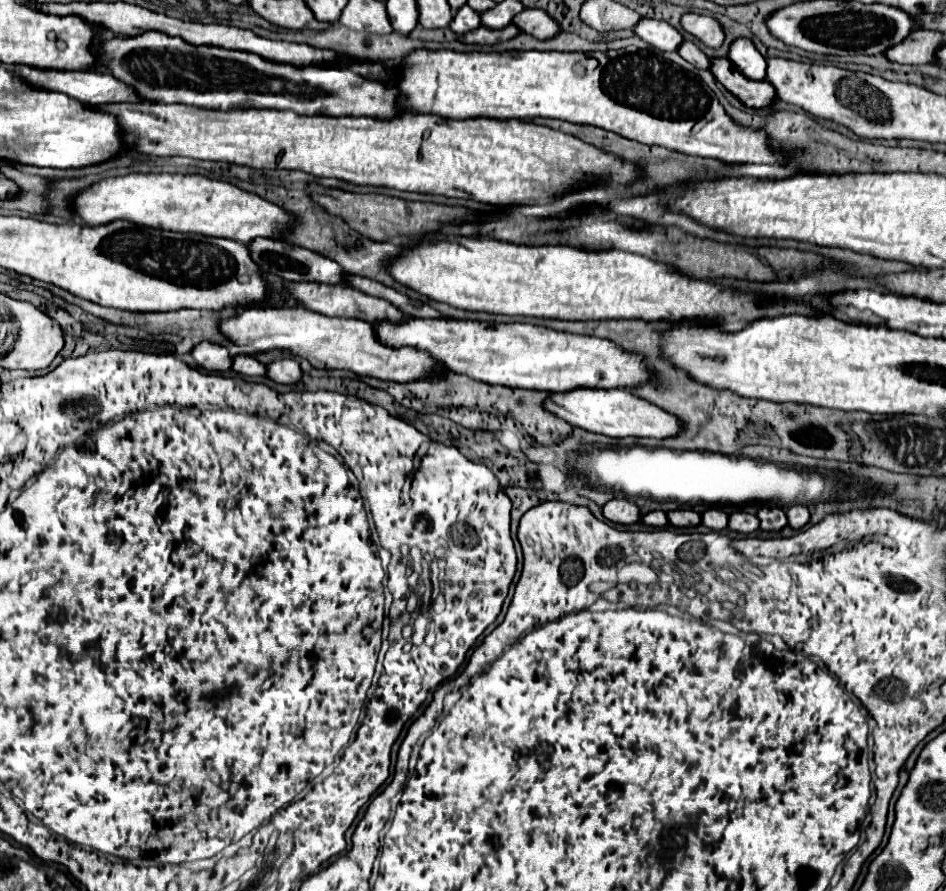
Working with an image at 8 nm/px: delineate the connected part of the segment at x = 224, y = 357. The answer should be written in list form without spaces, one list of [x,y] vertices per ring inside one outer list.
[[[198,342],[192,350],[192,358],[196,360],[198,366],[210,370],[210,372],[226,372],[230,370],[232,358],[228,354],[228,348],[222,344],[214,344],[214,342]]]

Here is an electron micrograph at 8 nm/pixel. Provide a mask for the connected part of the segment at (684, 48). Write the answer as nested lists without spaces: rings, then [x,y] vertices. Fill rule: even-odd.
[[[684,40],[680,46],[678,46],[678,50],[676,50],[684,60],[688,60],[688,62],[692,62],[694,66],[698,66],[698,68],[710,68],[710,58],[694,44],[694,42],[690,42],[690,40]]]

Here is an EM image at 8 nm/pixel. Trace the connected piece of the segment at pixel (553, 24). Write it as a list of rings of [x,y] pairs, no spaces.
[[[524,10],[512,20],[514,26],[518,26],[520,32],[530,34],[538,40],[554,38],[560,32],[560,26],[556,20],[552,20],[544,10]]]

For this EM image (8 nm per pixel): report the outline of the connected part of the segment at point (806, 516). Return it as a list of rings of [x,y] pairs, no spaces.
[[[790,506],[790,508],[786,508],[786,516],[788,516],[790,528],[794,528],[794,530],[804,528],[810,520],[810,512],[806,506]]]

